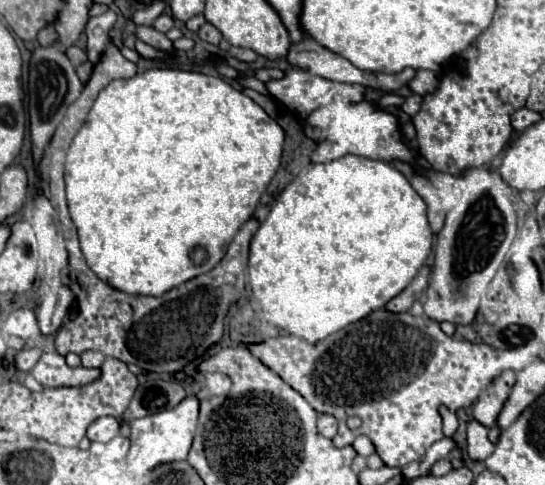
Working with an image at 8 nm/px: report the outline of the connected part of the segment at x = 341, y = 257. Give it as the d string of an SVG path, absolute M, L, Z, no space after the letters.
M348 154L344 158L338 158L338 160L332 160L332 162L326 162L326 164L312 164L304 174L296 176L284 188L284 192L278 196L272 212L260 224L258 232L252 238L250 256L248 256L248 280L250 280L252 294L258 300L260 310L266 316L268 322L272 322L276 328L286 330L288 334L300 336L306 342L314 344L314 342L324 340L326 336L342 330L344 326L366 318L370 312L386 306L388 300L392 300L396 294L400 294L412 282L416 272L426 262L430 250L432 250L432 230L430 230L428 218L426 218L426 204L418 196L418 192L410 186L408 178L400 170L396 170L392 164L388 164L384 160L370 160L370 158Z

